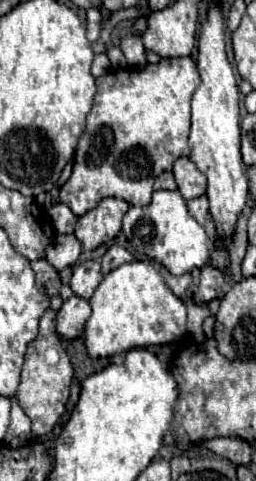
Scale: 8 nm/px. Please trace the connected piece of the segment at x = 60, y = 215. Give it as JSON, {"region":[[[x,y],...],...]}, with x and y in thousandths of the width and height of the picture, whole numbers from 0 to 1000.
{"region":[[[215,424],[191,432],[191,453],[223,478],[223,486],[277,486],[301,466],[301,449],[277,441],[262,424]]]}

